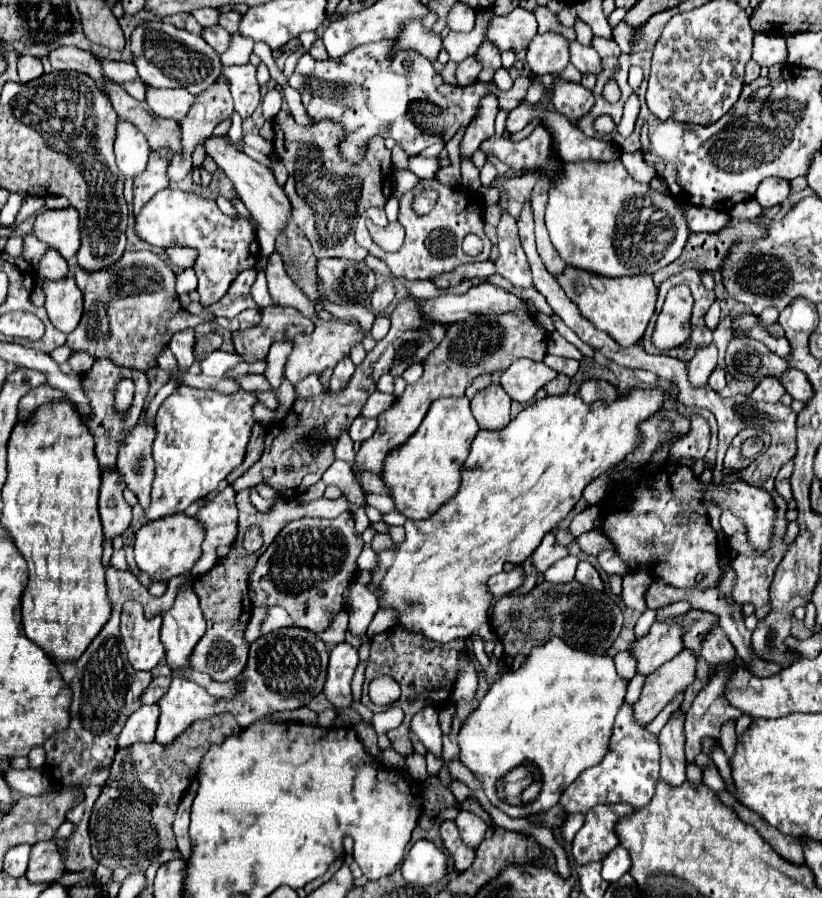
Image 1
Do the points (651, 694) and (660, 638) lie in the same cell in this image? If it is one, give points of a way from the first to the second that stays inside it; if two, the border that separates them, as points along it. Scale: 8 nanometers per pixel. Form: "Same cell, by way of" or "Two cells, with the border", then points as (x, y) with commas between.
Two cells, with the border (646, 677), (652, 674), (653, 671), (656, 671), (658, 668), (660, 668), (662, 664), (669, 662), (674, 656), (677, 656), (684, 648)

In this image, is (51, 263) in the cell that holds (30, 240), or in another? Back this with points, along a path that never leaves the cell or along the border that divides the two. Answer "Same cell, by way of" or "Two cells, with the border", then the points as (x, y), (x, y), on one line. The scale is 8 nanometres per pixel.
Two cells, with the border (36, 268), (38, 267), (40, 260), (43, 258), (43, 255), (46, 252), (48, 252), (49, 249), (51, 249)

